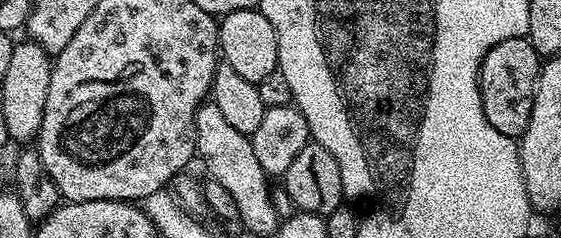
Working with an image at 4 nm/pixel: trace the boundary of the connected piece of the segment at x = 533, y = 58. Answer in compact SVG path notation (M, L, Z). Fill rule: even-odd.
M525 37L499 41L499 45L495 45L483 57L479 72L483 113L487 113L487 121L491 121L491 125L495 125L499 133L520 140L527 129L542 62L542 57Z

